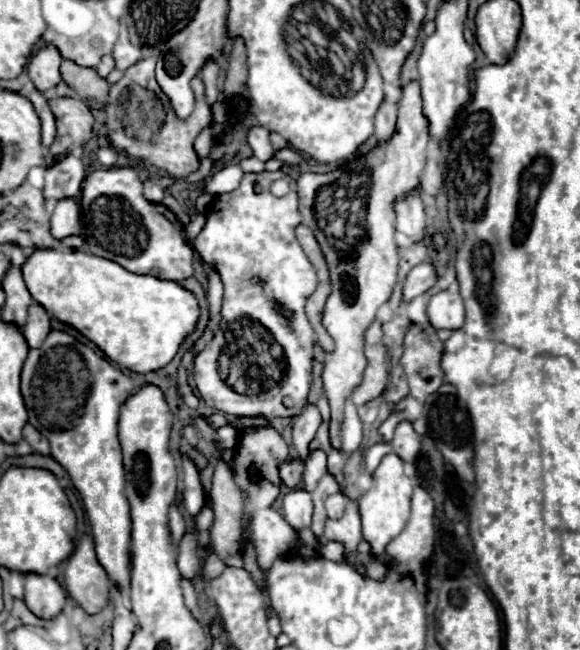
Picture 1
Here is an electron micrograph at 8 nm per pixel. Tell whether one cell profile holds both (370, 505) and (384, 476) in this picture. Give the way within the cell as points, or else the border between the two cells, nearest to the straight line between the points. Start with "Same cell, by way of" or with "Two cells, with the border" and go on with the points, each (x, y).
Same cell, by way of (381, 492)

